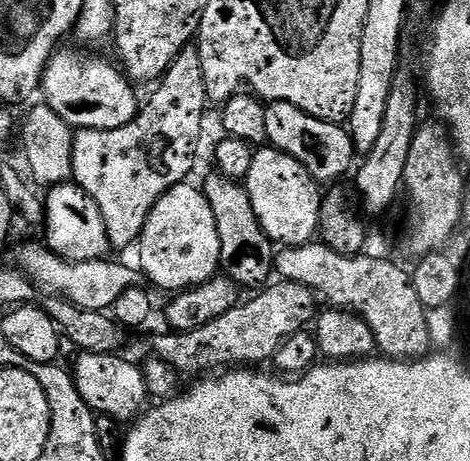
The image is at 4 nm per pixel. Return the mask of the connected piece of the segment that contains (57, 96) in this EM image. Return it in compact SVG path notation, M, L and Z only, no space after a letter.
M58 49L43 74L41 90L46 103L78 130L119 129L135 120L141 107L130 79L103 58L82 58L75 50Z

